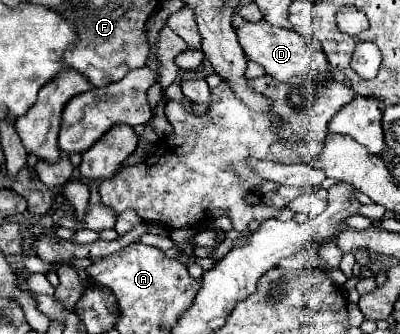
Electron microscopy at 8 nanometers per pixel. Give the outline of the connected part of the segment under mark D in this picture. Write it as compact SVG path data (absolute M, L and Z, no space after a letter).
M261 19L257 23L243 21L243 25L237 27L235 33L237 33L237 39L239 39L247 59L259 63L265 69L265 73L275 77L277 81L287 81L287 79L291 79L293 75L299 75L299 73L303 73L303 75L315 73L315 77L319 81L325 81L327 77L331 77L329 61L327 61L321 45L319 45L319 41L315 41L315 39L303 37L297 31L279 29L271 23L267 23L265 19Z

